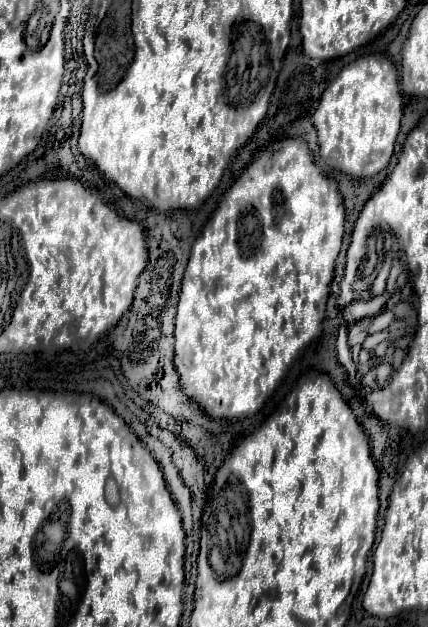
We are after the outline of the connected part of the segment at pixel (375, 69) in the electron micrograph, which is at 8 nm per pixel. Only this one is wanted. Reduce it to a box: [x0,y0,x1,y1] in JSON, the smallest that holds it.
[313,54,403,178]

